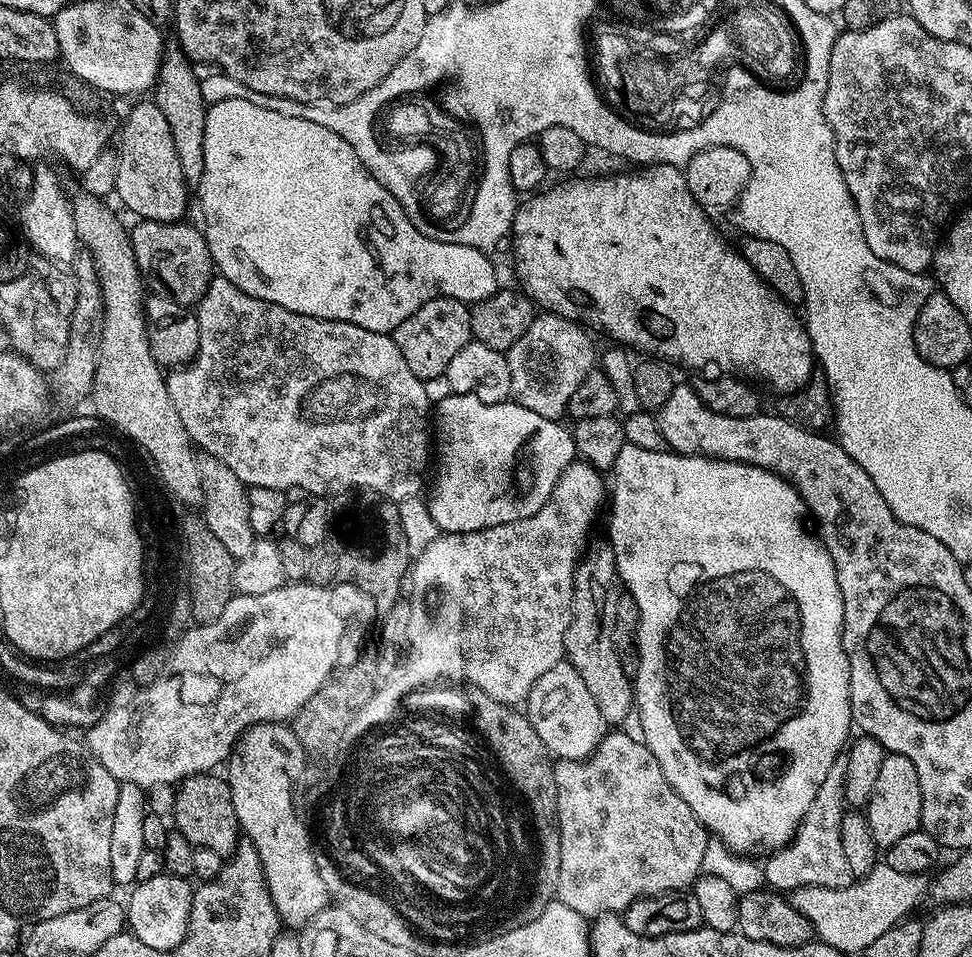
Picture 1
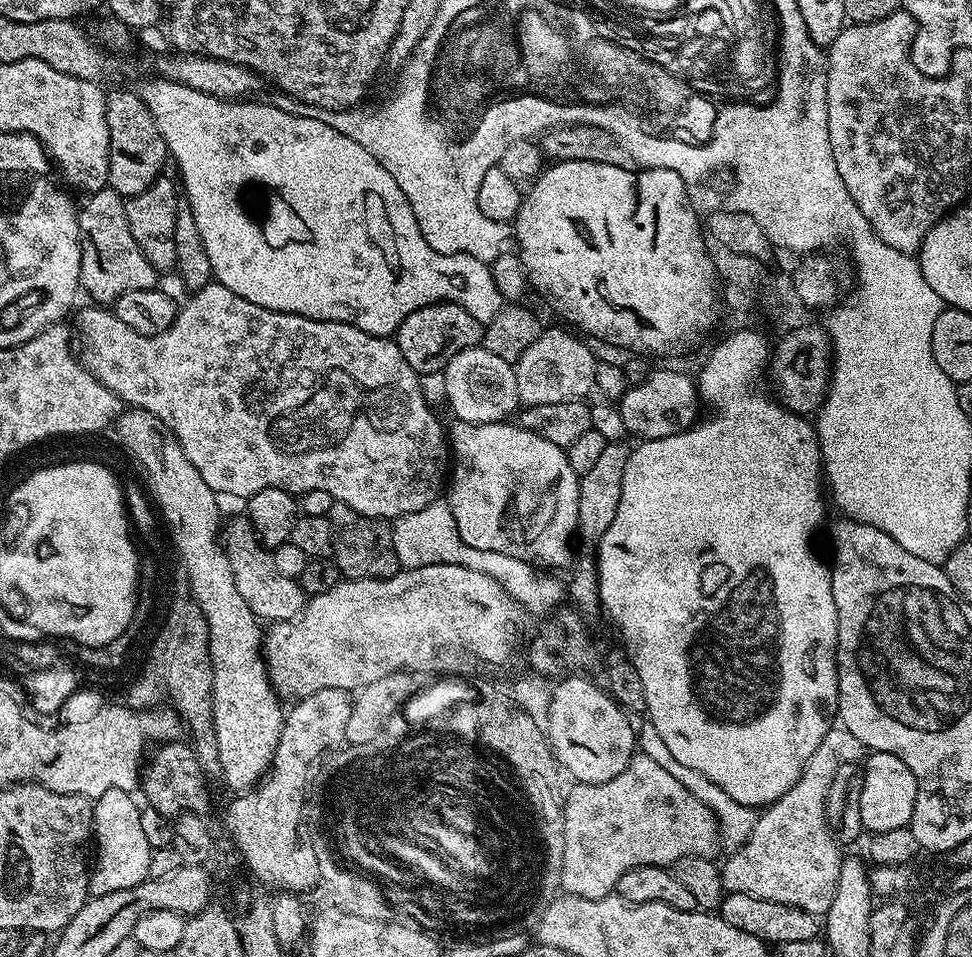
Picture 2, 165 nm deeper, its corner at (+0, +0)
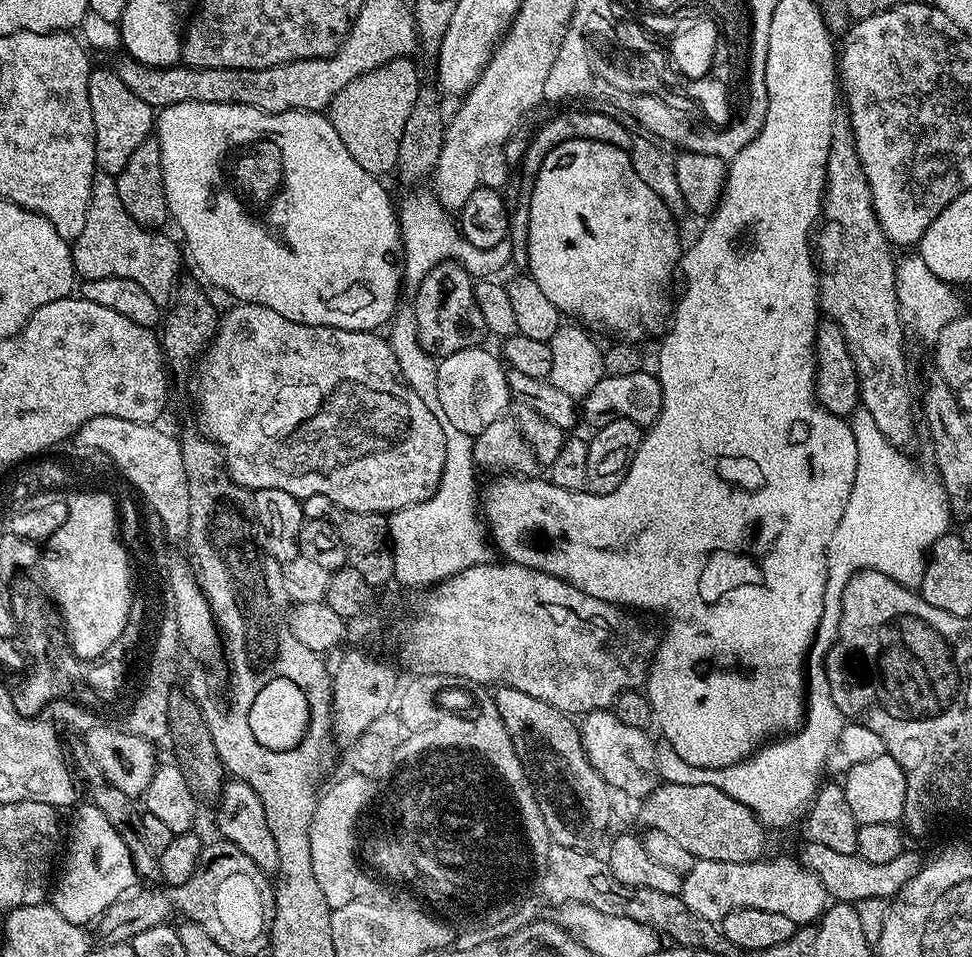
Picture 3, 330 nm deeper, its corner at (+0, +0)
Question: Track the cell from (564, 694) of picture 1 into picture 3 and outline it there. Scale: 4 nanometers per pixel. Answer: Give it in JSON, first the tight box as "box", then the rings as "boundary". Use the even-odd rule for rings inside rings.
{"box":[578,710,661,798],"boundary":[[[612,710],[585,712],[578,727],[586,758],[594,766],[594,770],[602,774],[609,789],[621,788],[628,796],[643,798],[650,795],[657,784],[661,783],[656,761],[658,748],[657,745],[652,745],[649,733],[645,729],[626,726],[626,722],[621,722]]]}

